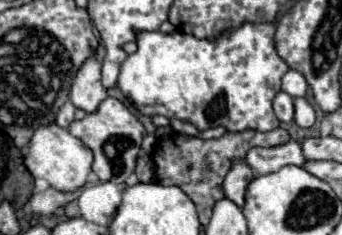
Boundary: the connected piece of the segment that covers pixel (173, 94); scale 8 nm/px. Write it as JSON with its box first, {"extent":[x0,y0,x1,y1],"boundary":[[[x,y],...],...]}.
{"extent":[118,22,288,132],"boundary":[[[244,22],[236,30],[224,30],[216,38],[196,38],[184,32],[136,32],[138,50],[130,54],[122,66],[118,76],[118,88],[128,96],[136,108],[146,116],[168,116],[180,118],[194,124],[198,130],[206,130],[212,126],[224,126],[230,132],[240,130],[274,130],[280,126],[272,110],[272,100],[280,92],[280,80],[288,72],[286,62],[276,54],[274,48],[274,24],[262,22],[252,24]]]}

